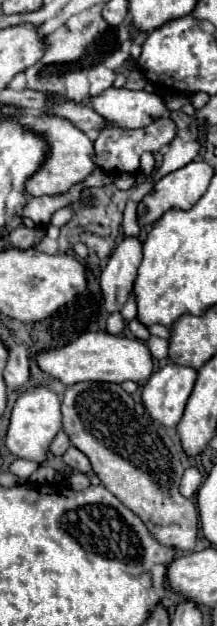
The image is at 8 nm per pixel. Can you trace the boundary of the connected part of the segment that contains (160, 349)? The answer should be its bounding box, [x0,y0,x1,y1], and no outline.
[147,336,169,360]

